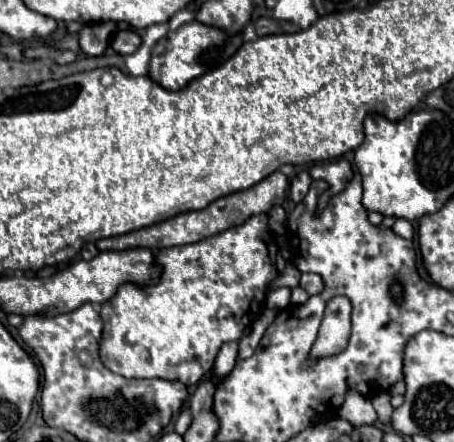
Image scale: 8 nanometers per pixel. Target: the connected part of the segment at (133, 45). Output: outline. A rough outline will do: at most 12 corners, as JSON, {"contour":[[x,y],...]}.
{"contour":[[133,30],[115,34],[111,46],[117,54],[133,54],[141,46]]}

